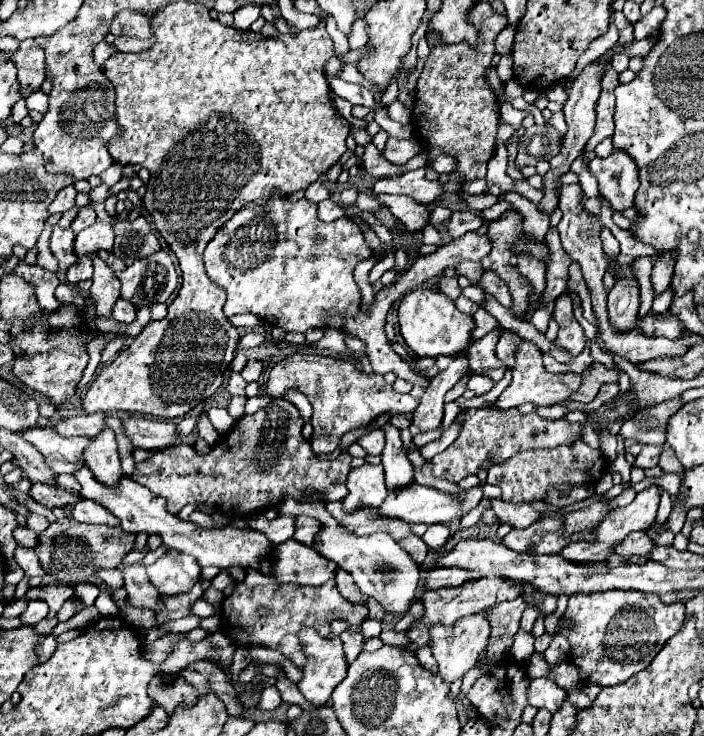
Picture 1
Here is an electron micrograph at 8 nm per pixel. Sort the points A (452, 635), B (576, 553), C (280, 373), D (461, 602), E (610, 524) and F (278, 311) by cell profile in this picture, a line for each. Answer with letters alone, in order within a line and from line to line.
A
B E
C
D
F

